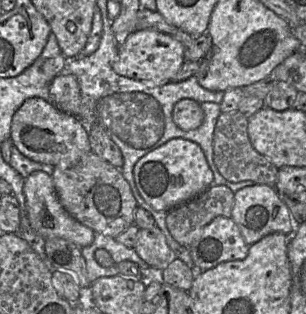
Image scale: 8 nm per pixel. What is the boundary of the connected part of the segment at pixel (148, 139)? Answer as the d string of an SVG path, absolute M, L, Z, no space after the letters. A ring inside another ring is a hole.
M109 18L105 19L101 37L102 41L98 49L93 54L83 58L67 58L67 63L61 74L72 74L79 82L82 96L79 119L85 126L98 125L121 150L124 159L121 172L129 183L138 206L152 214L156 221L156 226L164 233L174 257L184 262L189 268L195 269L189 248L177 243L167 228L167 212L153 209L140 195L135 184L133 173L137 161L167 141L173 138L183 138L196 142L202 148L208 165L214 175L213 185L225 185L236 193L240 189L256 183L250 180L238 183L230 182L220 174L214 163L213 137L217 119L222 113L220 103L223 100L224 92L210 91L203 88L199 84L196 75L180 82L171 81L163 86L147 85L142 81L119 75L114 70L114 63L118 59L121 45L117 44L113 35L112 22L113 20ZM185 98L199 102L204 111L202 124L198 128L190 131L180 129L173 120L174 105Z

